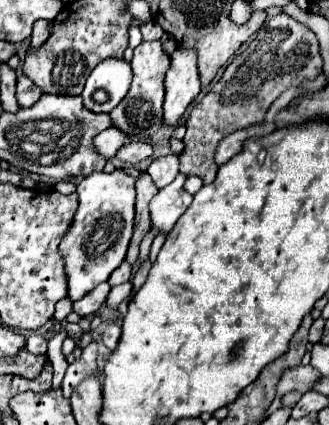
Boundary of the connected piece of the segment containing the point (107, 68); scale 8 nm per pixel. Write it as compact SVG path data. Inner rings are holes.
M104 59L94 67L90 77L86 79L82 99L84 107L94 113L110 113L128 93L132 83L132 67L124 59ZM104 89L108 93L106 103L94 101L94 91Z

